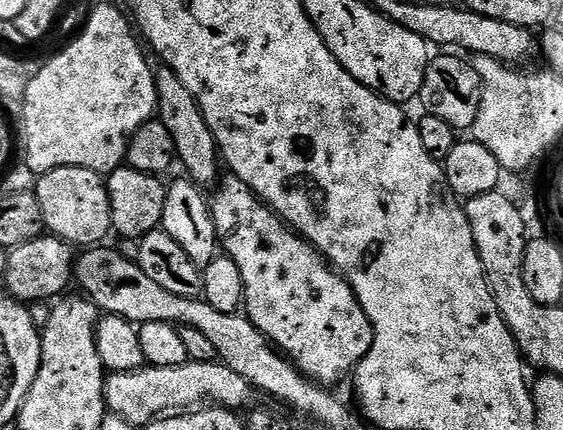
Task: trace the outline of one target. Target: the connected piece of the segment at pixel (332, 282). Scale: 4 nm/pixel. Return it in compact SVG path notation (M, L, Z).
M227 175L218 182L219 193L210 194L211 218L219 237L222 252L237 263L245 283L243 303L245 316L261 331L310 381L335 387L338 381L348 380L349 374L373 347L375 332L369 315L361 307L349 283L332 269L327 258L299 236L283 218L277 216L245 182Z

